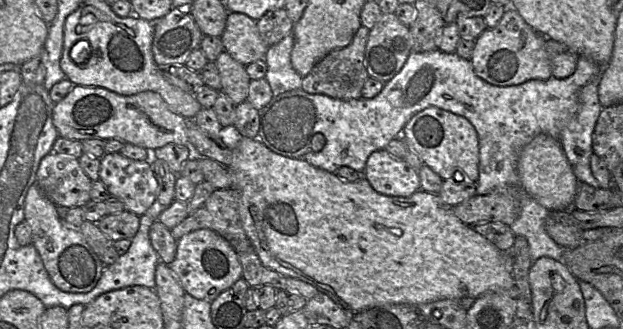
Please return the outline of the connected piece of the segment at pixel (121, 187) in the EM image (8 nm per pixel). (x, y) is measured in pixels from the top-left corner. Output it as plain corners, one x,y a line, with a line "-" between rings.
119,153
101,159
100,181
111,197
124,204
125,210
144,215
157,200
158,181
147,161
133,160

